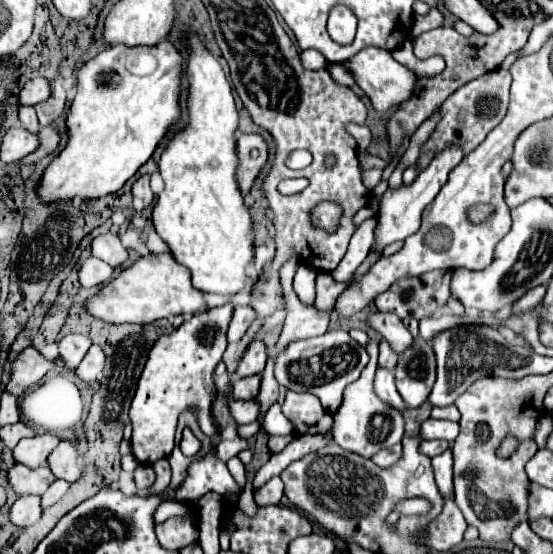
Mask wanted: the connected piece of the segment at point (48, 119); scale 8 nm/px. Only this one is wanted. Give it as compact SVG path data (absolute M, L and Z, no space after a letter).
M54 77L50 81L50 97L36 105L40 125L50 125L62 111L66 103L66 89L62 87L62 77Z

